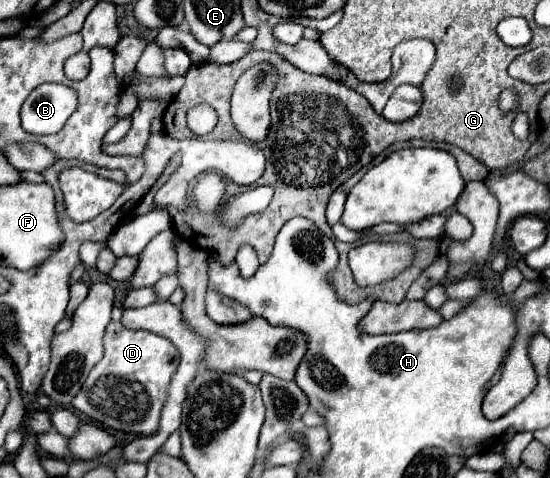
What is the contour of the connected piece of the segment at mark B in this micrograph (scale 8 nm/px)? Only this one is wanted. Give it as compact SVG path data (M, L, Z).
M42 84L24 100L22 128L30 134L56 134L76 110L76 92L62 84Z

